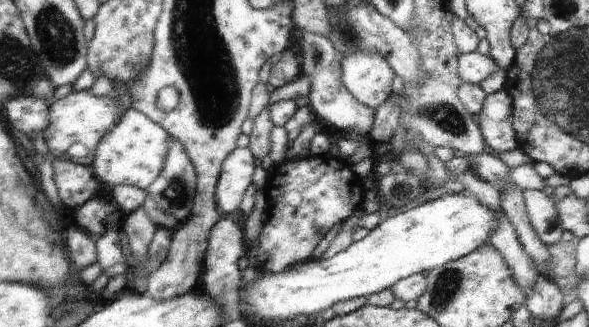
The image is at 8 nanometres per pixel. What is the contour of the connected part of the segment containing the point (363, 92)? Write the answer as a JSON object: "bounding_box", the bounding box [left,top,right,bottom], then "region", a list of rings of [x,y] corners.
{"bounding_box":[341,53,395,110],"region":[[[353,53],[341,58],[341,81],[363,105],[376,110],[393,92],[395,73],[379,53]]]}

